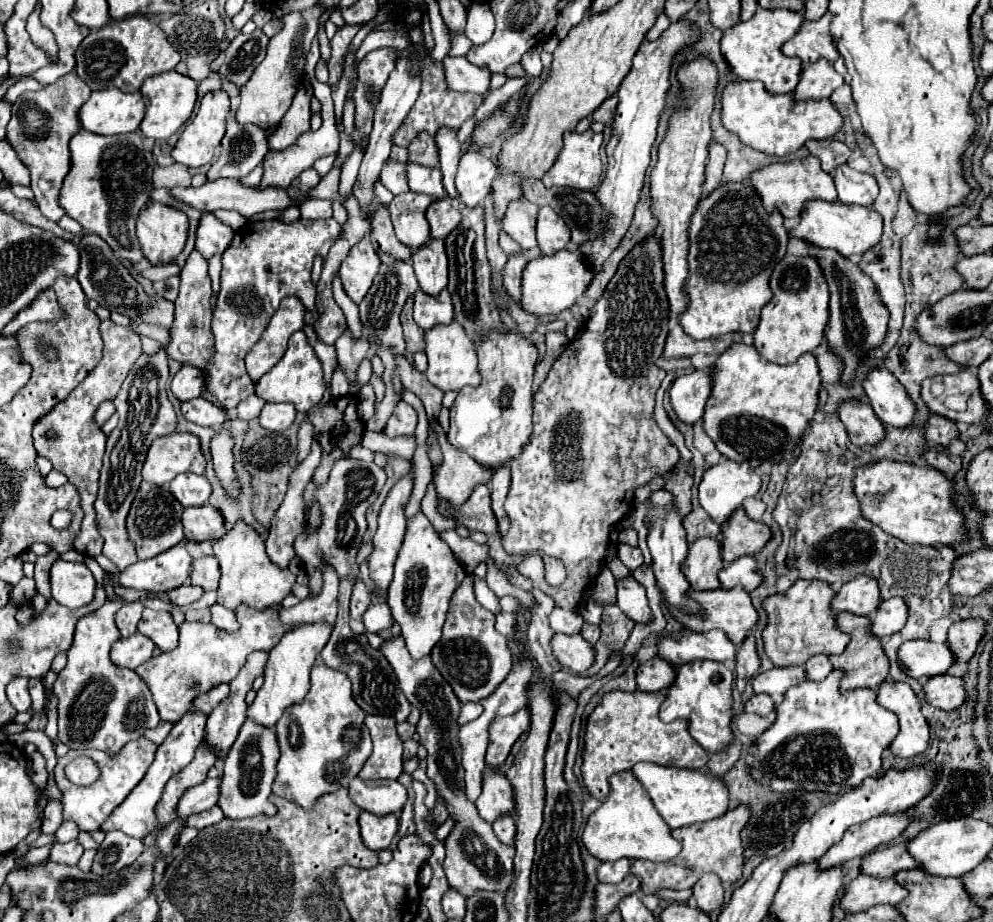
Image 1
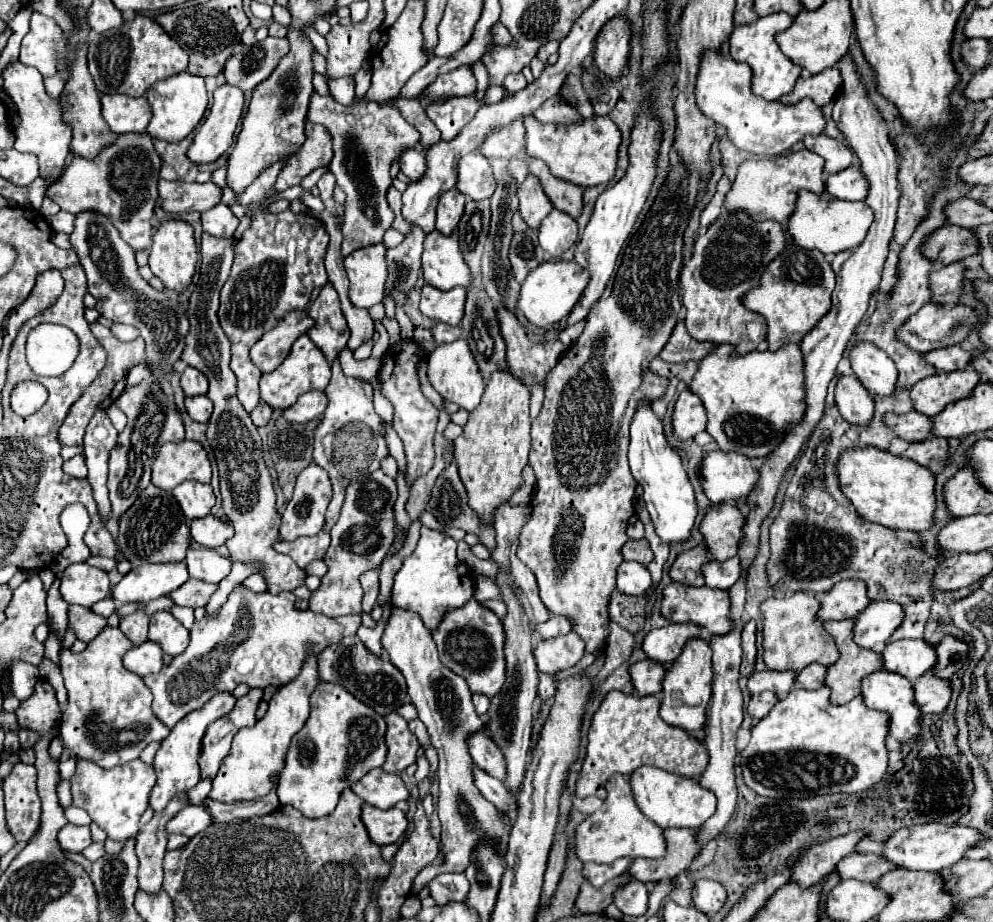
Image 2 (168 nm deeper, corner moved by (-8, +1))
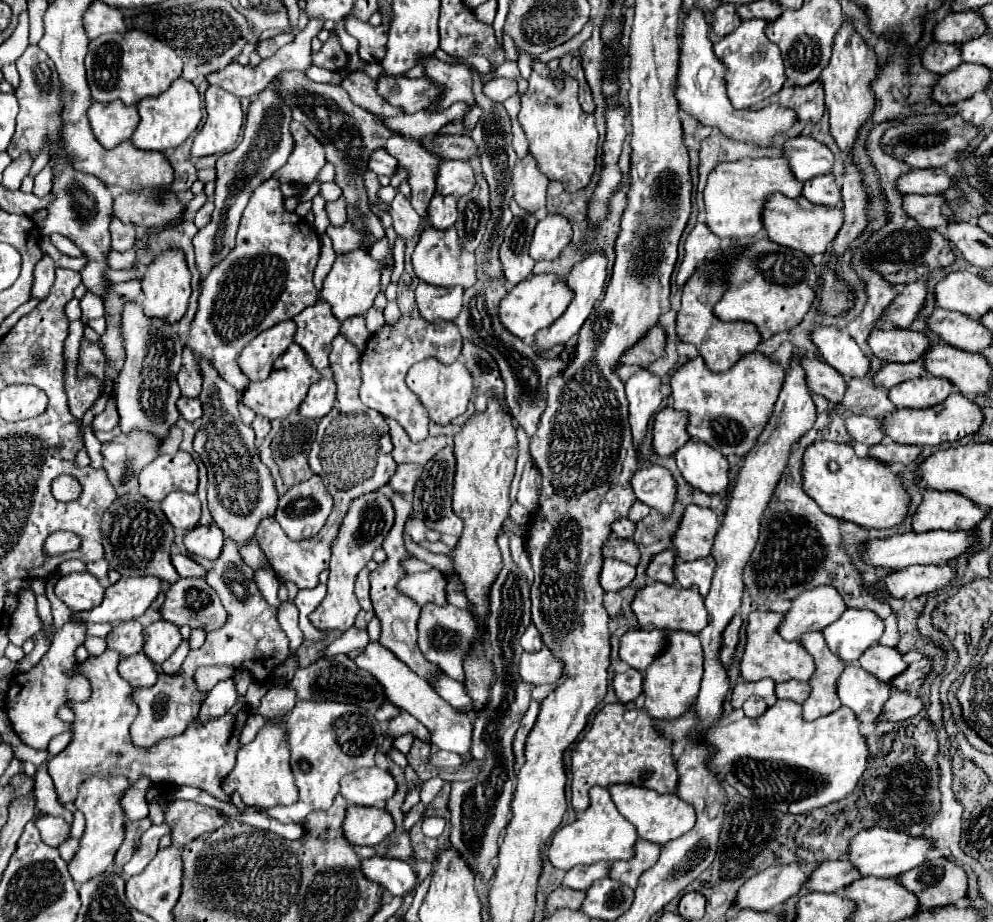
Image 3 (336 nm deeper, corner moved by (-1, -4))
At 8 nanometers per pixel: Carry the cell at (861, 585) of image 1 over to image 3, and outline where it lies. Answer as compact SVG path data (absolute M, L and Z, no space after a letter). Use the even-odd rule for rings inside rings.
M815 587L791 599L789 611L783 615L777 633L785 641L797 641L807 631L823 631L845 611L843 597L835 587Z

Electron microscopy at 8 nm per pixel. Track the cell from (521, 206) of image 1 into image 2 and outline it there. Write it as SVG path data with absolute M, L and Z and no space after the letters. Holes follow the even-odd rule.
M528 174L524 184L518 188L518 200L520 200L520 216L522 220L528 224L528 228L538 230L542 220L550 214L552 204L548 200L548 196L544 194L540 182L536 176Z

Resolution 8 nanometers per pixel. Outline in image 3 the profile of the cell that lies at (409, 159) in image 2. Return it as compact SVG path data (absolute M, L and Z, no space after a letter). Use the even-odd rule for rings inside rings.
M379 149L379 151L375 151L375 155L371 155L371 159L369 159L369 169L373 171L373 173L377 173L377 175L393 175L395 173L395 169L397 169L397 161L385 151L385 149Z

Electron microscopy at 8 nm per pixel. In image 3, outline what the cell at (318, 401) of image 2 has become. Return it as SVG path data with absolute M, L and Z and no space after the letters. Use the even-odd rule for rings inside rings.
M323 375L317 383L311 385L305 401L299 407L299 413L307 419L325 417L335 403L335 393L337 393L337 387L335 387L333 375Z

